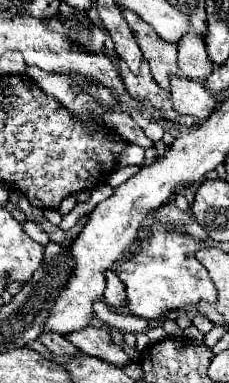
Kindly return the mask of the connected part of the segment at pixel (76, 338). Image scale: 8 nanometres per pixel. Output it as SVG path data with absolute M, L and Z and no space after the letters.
M88 327L88 329L76 331L76 333L68 333L66 339L70 343L74 343L82 353L86 353L90 357L98 357L98 359L102 359L110 365L126 367L126 365L132 363L128 353L112 341L112 337L106 329Z

